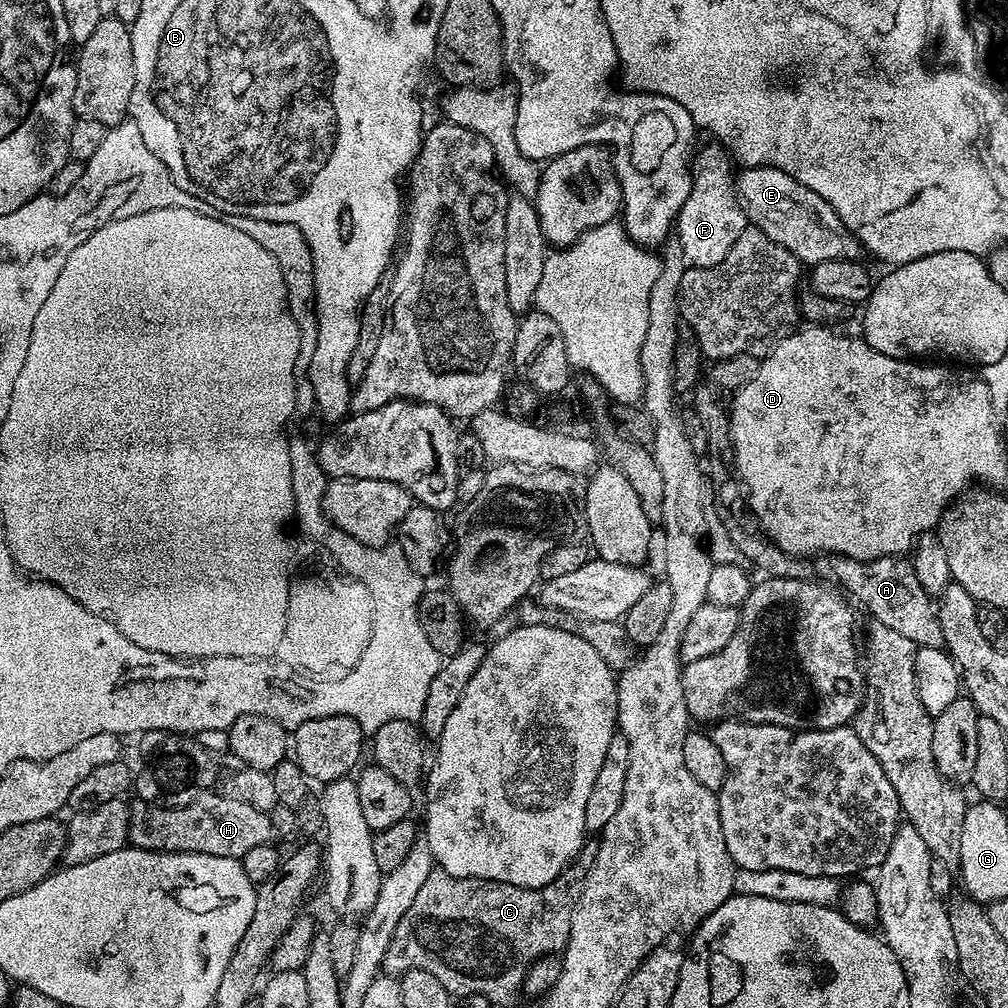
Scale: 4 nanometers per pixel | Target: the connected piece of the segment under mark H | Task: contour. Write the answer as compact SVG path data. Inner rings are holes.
M200 790L186 806L163 808L133 799L128 804L129 832L127 843L147 852L190 852L194 856L221 856L239 860L254 846L271 844L274 835L269 813L238 802L238 798L220 796L211 790Z

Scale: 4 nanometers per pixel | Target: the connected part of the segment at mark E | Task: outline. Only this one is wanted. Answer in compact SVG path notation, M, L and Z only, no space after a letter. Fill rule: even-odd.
M764 165L762 167L744 168L737 175L737 193L739 194L745 215L749 223L766 234L767 238L784 246L803 265L811 266L818 262L834 260L856 260L861 247L855 237L848 231L837 216L837 212L824 198L814 190L802 185L792 175L786 174L778 167Z

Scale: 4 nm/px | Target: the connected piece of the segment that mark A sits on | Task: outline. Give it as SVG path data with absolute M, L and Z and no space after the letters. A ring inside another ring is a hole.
M837 556L831 562L837 580L835 583L853 601L860 600L861 606L873 616L871 619L875 623L890 626L890 630L898 630L898 634L910 638L910 642L921 648L939 648L943 645L937 609L918 582L911 559L883 556L877 560L852 560L848 556Z

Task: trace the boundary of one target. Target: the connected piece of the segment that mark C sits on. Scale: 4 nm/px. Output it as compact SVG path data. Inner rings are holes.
M585 843L575 861L554 882L541 888L458 878L434 870L418 890L410 910L402 914L402 922L398 922L398 930L390 938L383 967L392 974L426 970L456 998L481 996L492 1006L514 1003L532 960L551 952L563 953L568 945L570 918L597 854L598 843Z

